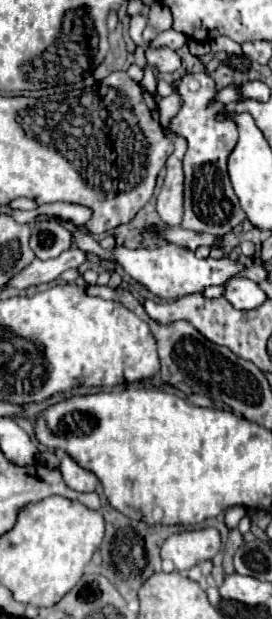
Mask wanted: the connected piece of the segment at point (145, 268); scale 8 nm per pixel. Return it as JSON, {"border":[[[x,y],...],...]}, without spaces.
{"border":[[[58,220],[58,222],[62,226],[68,226],[68,230],[72,230],[72,236],[76,238],[76,244],[82,252],[96,254],[102,260],[114,260],[116,264],[120,264],[126,270],[128,276],[132,276],[136,282],[146,286],[154,296],[164,298],[164,300],[170,300],[170,298],[176,300],[176,298],[182,298],[182,296],[188,296],[194,292],[204,292],[206,288],[210,288],[214,284],[228,282],[242,270],[242,266],[232,262],[228,256],[222,260],[214,260],[214,258],[200,260],[200,258],[196,258],[196,254],[192,250],[176,246],[176,244],[164,244],[154,250],[148,250],[148,248],[130,250],[124,246],[114,246],[112,250],[104,250],[88,232],[78,232],[78,228],[70,222],[64,222],[64,220]]]}

